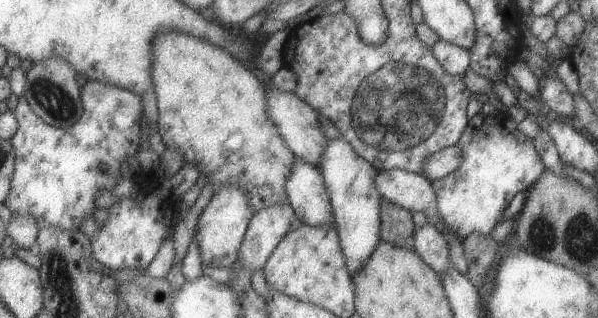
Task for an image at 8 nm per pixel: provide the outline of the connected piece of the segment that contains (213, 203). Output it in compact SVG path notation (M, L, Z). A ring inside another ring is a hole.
M232 184L220 188L211 197L197 219L196 243L201 263L206 267L229 267L237 262L237 251L251 218L251 209L245 193Z

